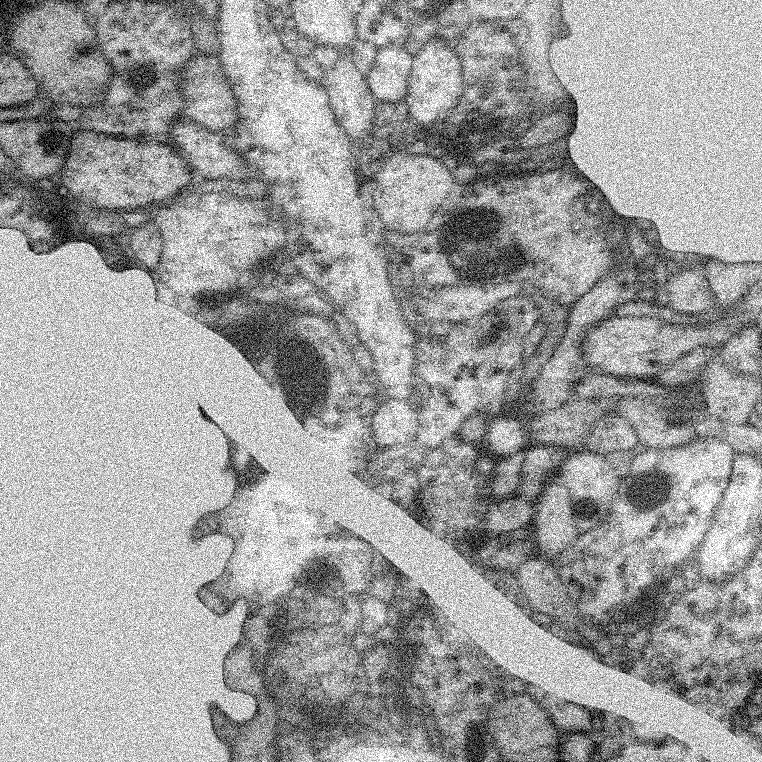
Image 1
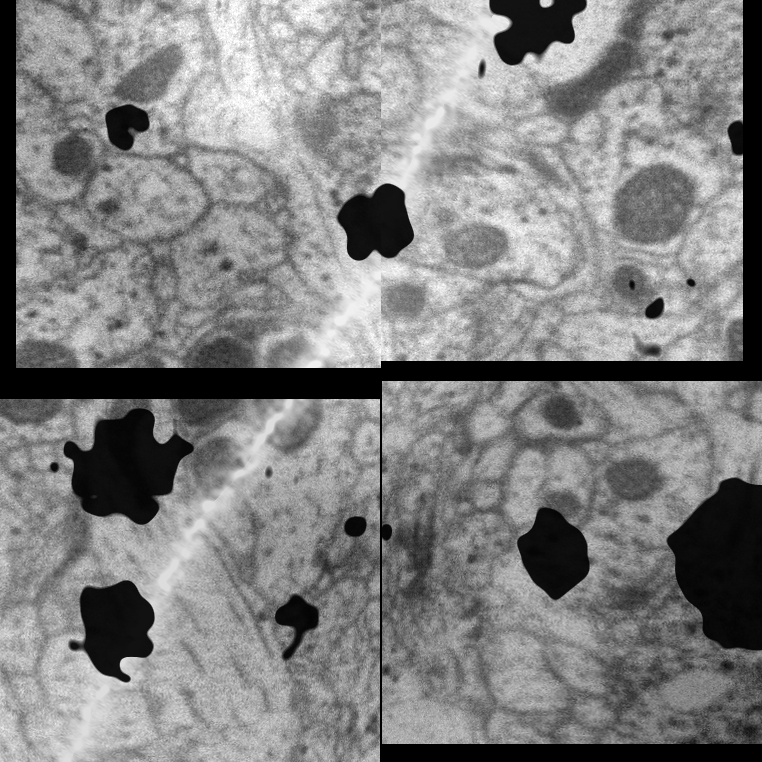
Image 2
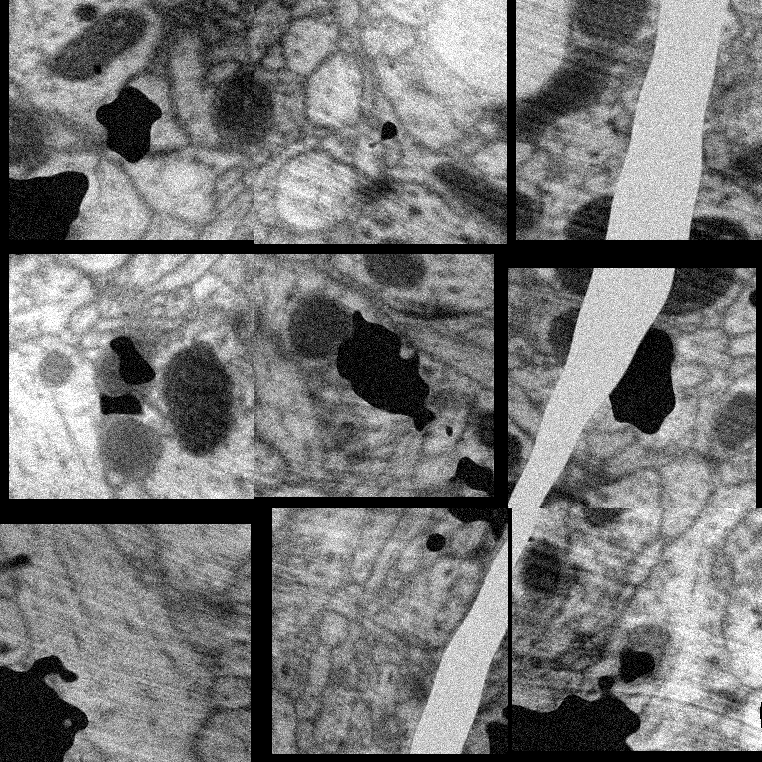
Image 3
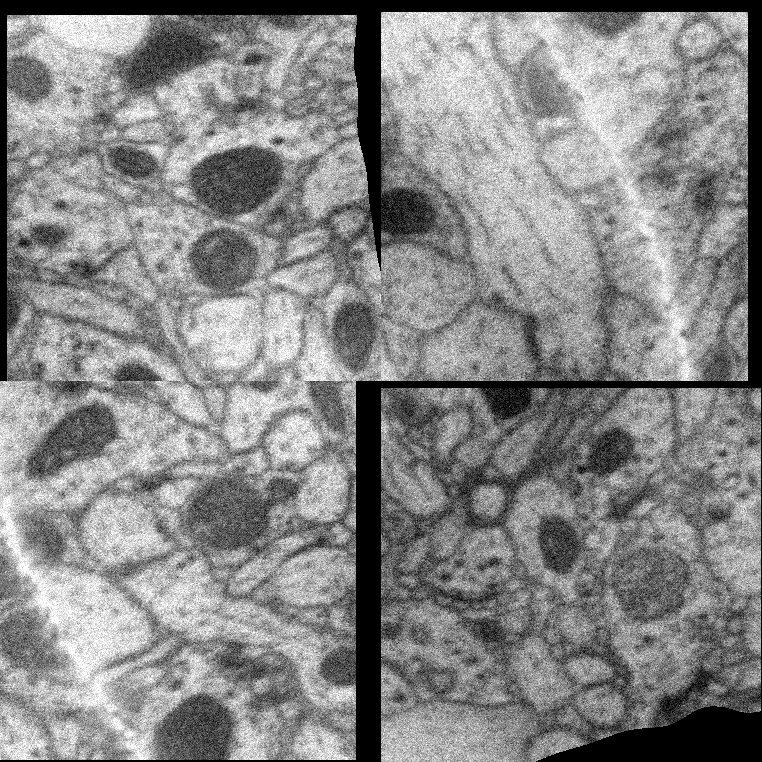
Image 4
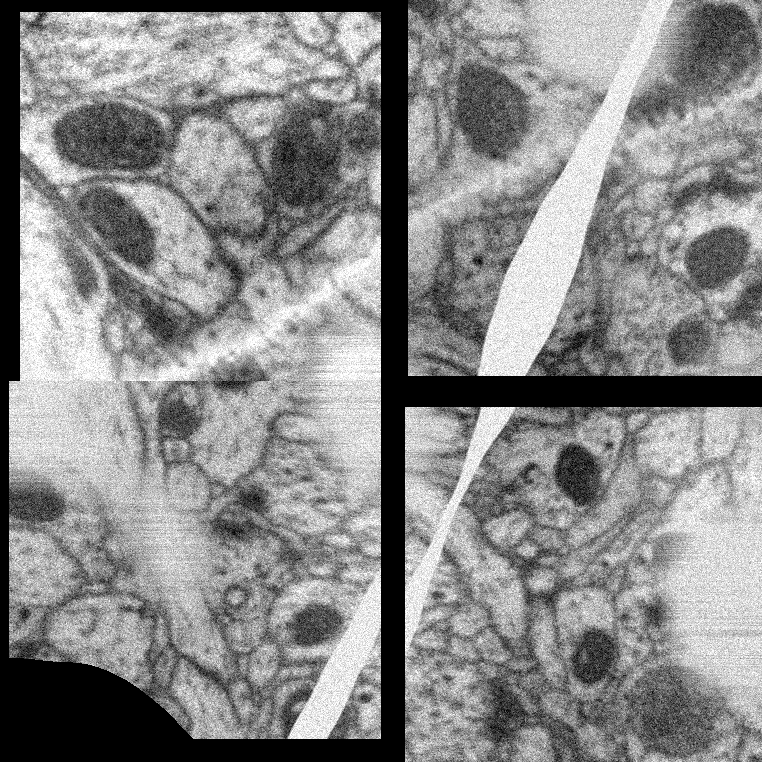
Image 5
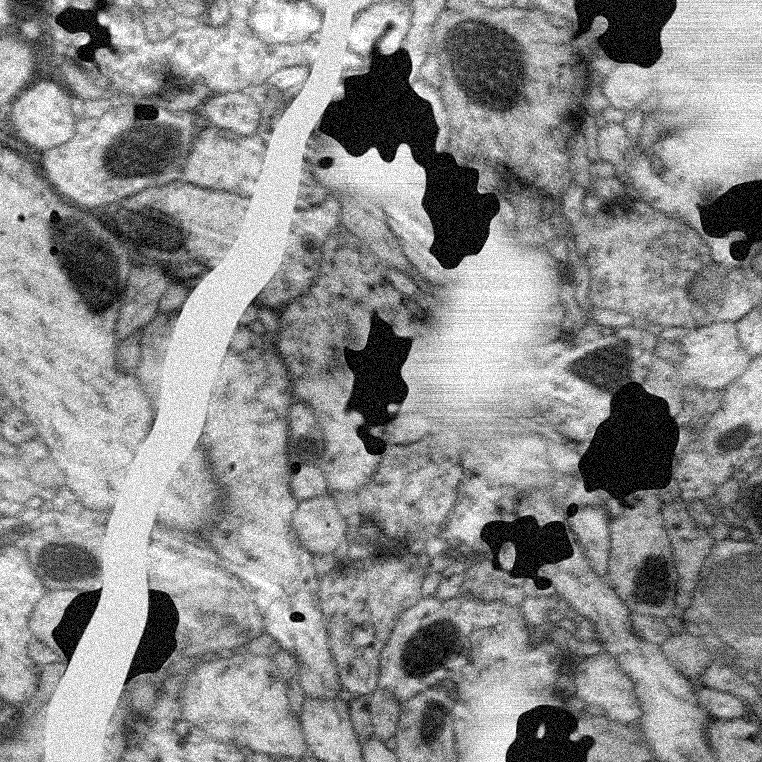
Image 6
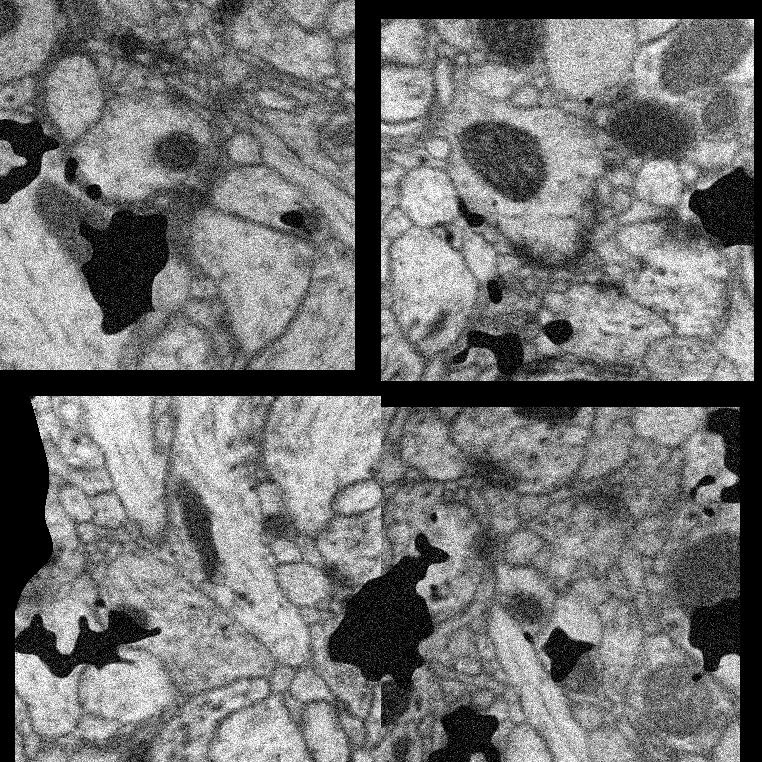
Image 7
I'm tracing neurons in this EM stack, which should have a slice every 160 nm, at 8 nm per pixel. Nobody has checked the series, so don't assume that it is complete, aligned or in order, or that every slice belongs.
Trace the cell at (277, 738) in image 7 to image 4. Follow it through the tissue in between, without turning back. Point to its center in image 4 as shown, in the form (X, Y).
(487, 350)

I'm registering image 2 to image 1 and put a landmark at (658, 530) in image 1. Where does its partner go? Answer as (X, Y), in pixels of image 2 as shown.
(644, 525)

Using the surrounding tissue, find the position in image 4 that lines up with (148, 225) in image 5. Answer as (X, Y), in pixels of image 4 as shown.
(72, 614)

